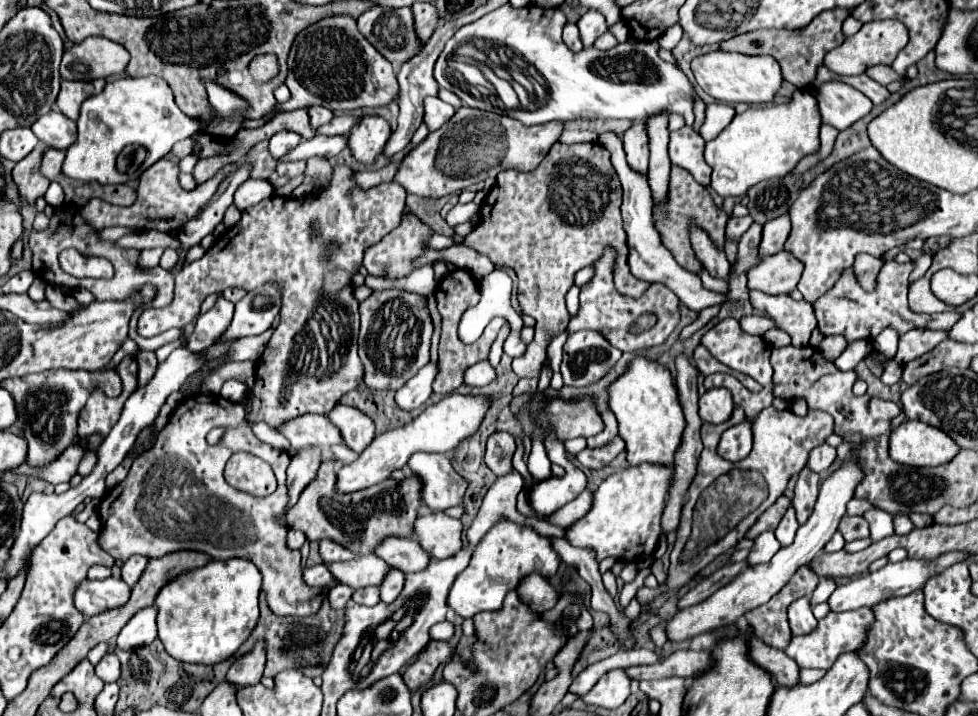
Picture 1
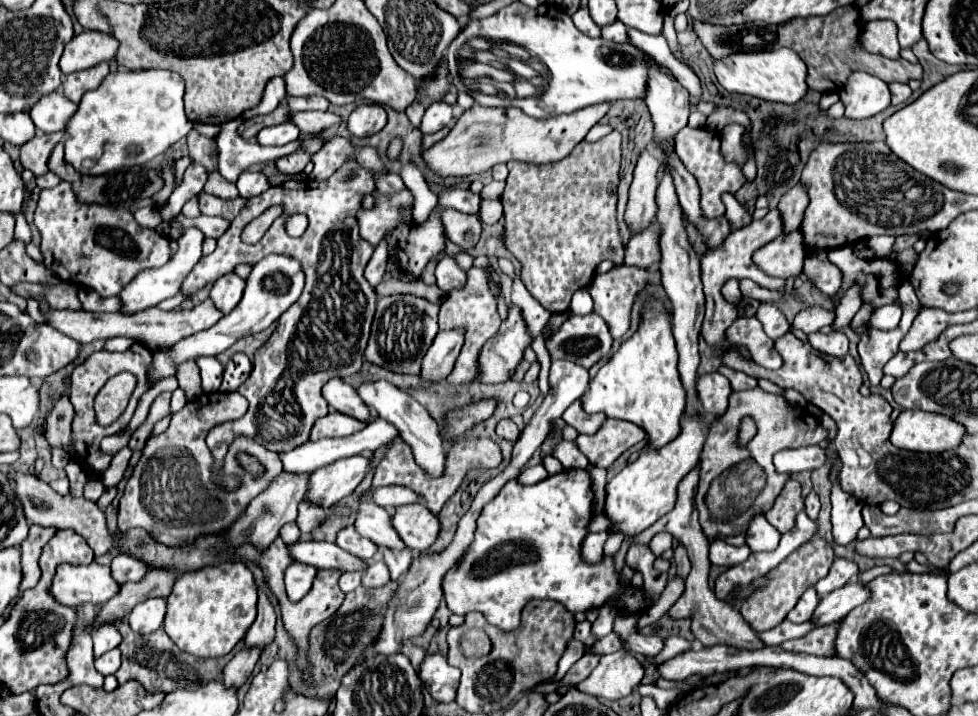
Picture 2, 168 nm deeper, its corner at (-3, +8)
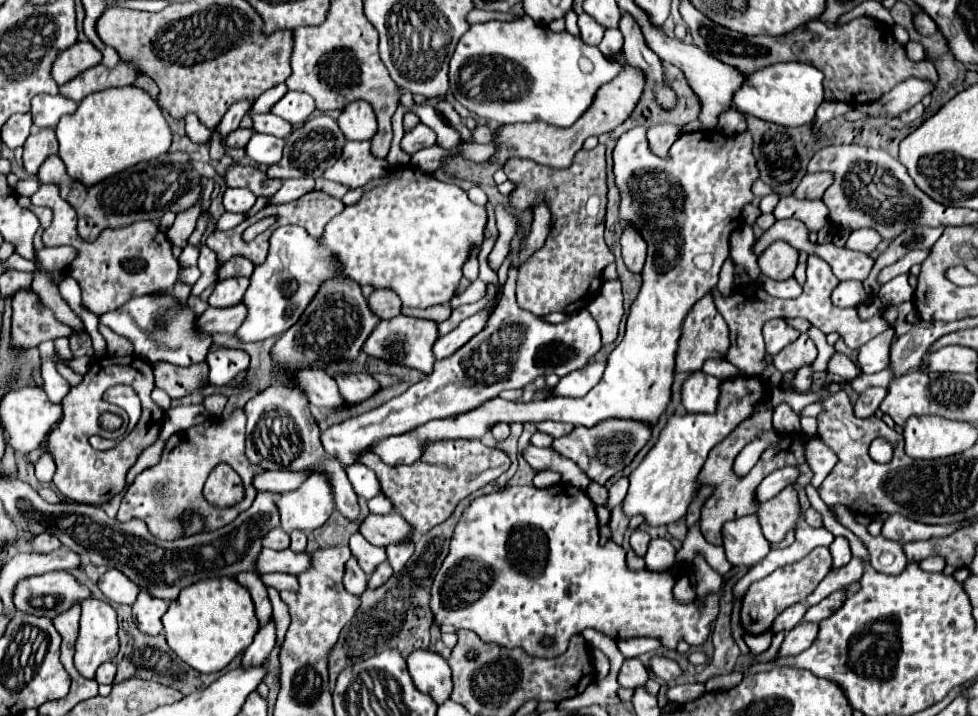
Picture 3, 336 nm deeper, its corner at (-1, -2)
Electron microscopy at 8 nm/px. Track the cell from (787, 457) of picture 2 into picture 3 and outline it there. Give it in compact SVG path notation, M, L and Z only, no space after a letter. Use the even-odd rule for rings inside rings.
M785 466L779 468L775 472L771 472L757 488L757 500L765 502L771 500L779 490L783 490L787 484L793 484L799 476L799 468L797 466Z

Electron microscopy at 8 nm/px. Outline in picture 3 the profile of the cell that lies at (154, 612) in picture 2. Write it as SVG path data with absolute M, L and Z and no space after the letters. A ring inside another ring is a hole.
M145 590L137 596L137 602L133 604L135 624L137 624L139 632L149 634L149 636L155 636L155 634L159 634L163 630L161 616L165 612L167 612L167 602L151 596Z

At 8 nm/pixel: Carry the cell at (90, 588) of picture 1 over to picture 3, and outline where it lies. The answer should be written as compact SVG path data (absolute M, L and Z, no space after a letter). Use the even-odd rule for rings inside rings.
M47 572L23 580L15 590L15 608L25 614L55 618L71 606L91 598L91 592L71 572Z

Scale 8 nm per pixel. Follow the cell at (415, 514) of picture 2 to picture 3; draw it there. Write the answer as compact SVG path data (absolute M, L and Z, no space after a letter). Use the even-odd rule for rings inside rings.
M391 512L387 516L375 516L369 514L361 526L359 532L375 546L389 546L389 544L401 544L401 542L409 542L413 538L415 528L403 520L403 516L399 516L397 512Z

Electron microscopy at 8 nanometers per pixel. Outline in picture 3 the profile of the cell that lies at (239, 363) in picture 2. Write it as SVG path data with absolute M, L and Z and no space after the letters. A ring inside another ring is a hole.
M215 350L207 356L209 364L209 382L217 386L229 384L239 372L249 368L249 354L245 350Z

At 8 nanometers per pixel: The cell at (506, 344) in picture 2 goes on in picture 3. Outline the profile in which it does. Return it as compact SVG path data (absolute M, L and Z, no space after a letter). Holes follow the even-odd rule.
M512 262L501 290L499 306L491 316L489 324L459 352L455 352L455 356L437 360L433 372L425 380L409 386L401 396L361 416L329 426L321 434L323 448L341 464L349 466L355 462L355 456L359 452L367 450L377 440L409 432L419 424L425 424L435 418L447 418L469 412L479 404L499 396L499 392L503 390L523 388L537 376L567 376L573 370L585 368L603 346L601 332L593 316L587 310L581 310L561 324L547 324L535 314L519 308L515 293L517 276L518 268Z

